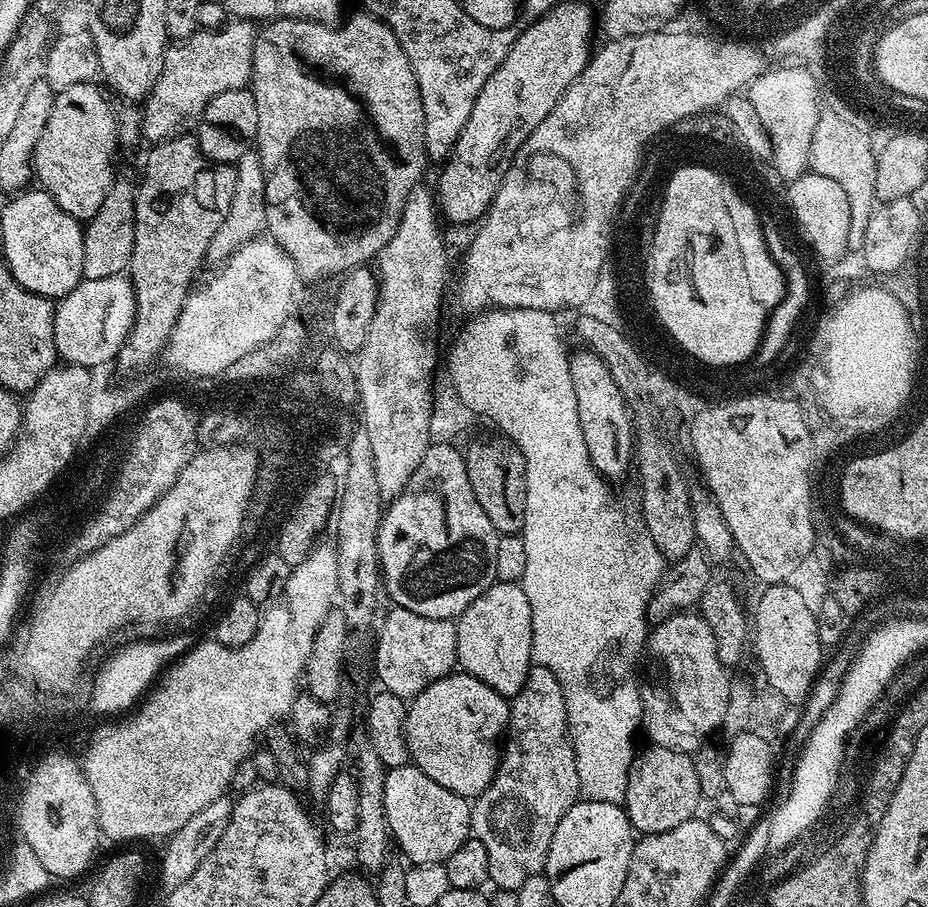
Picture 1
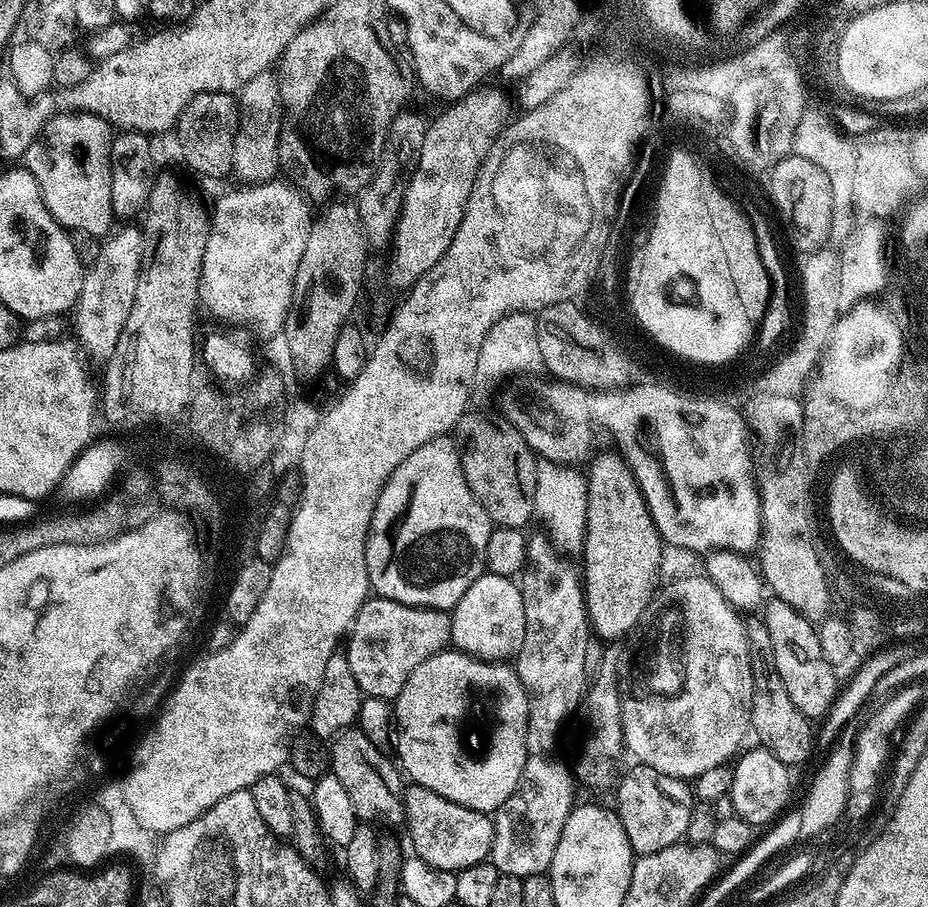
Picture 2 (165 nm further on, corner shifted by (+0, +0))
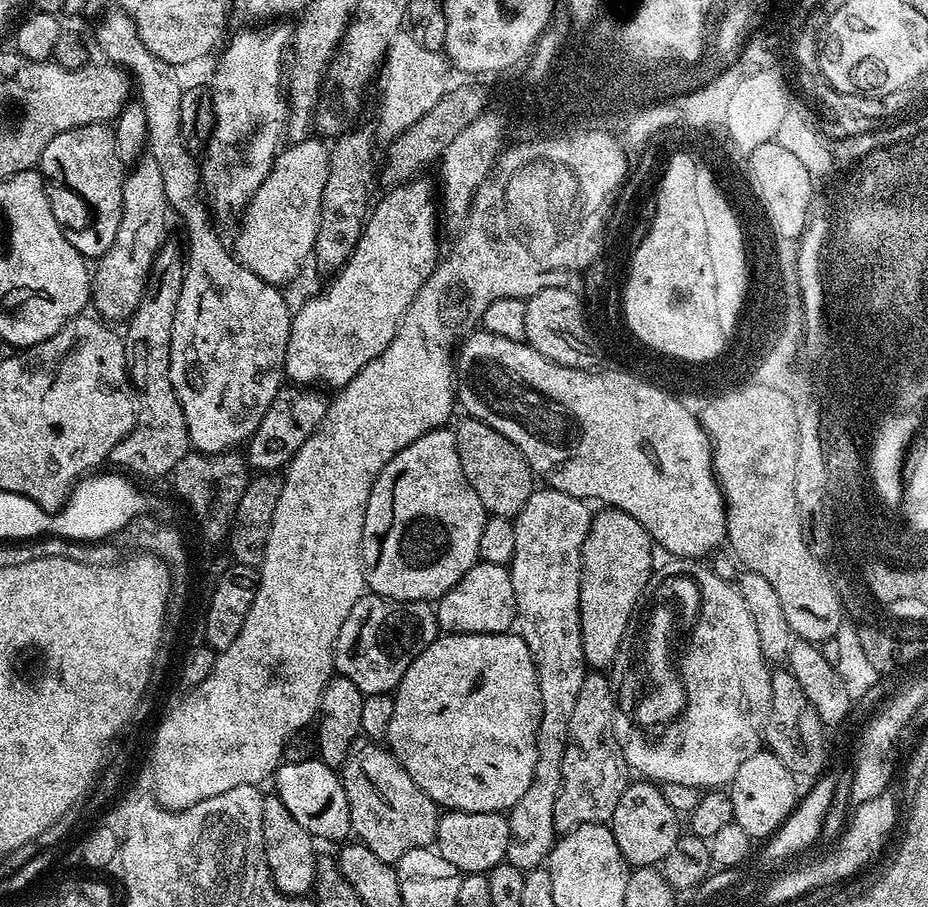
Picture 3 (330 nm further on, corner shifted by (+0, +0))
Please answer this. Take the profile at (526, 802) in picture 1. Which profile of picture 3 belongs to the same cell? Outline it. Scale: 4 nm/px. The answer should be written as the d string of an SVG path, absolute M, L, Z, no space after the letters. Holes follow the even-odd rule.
M547 486L537 487L530 494L530 498L526 502L526 506L522 506L522 510L514 518L516 529L514 530L514 558L510 565L512 574L512 585L514 586L514 598L516 599L516 623L515 631L526 642L526 646L530 646L530 654L534 658L534 666L538 674L538 690L542 698L542 718L538 726L538 734L536 735L536 749L538 750L538 758L534 766L534 778L530 782L526 794L522 794L522 798L518 798L518 802L507 813L508 825L510 826L510 846L508 847L507 863L518 866L525 870L541 867L547 861L548 856L552 853L552 846L558 839L558 833L554 826L554 802L558 798L558 790L562 782L562 758L566 750L566 742L568 741L568 731L570 730L570 718L574 718L574 702L578 702L578 690L582 690L582 682L586 675L586 665L584 663L584 651L582 650L582 638L580 637L580 551L586 542L586 534L592 525L593 509L585 501L574 498L570 494L562 494L558 490Z

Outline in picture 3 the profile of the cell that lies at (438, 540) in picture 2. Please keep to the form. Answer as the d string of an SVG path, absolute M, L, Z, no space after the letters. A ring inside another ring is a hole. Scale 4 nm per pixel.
M445 426L422 434L422 438L390 458L370 490L360 547L367 591L391 600L439 600L480 560L478 542L489 515L482 506L482 498L474 494L474 486L462 474L455 431Z

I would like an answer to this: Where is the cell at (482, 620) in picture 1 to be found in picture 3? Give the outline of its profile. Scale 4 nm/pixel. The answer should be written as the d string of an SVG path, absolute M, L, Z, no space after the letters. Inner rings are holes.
M477 562L445 595L435 601L436 620L445 633L498 634L516 623L516 599L511 571L502 564Z

